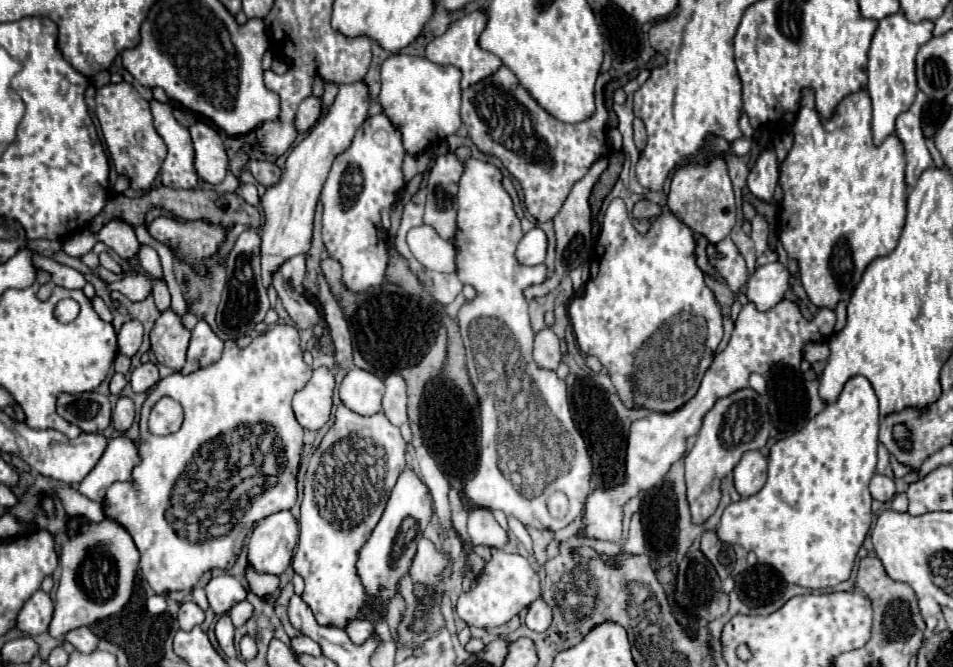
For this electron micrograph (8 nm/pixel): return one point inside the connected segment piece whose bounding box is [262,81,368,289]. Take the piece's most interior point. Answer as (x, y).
(288, 208)

